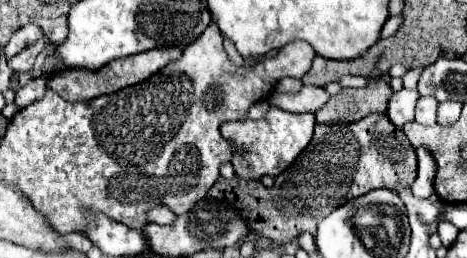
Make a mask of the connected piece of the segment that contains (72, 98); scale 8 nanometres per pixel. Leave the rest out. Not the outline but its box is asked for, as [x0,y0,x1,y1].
[48,48,182,102]

